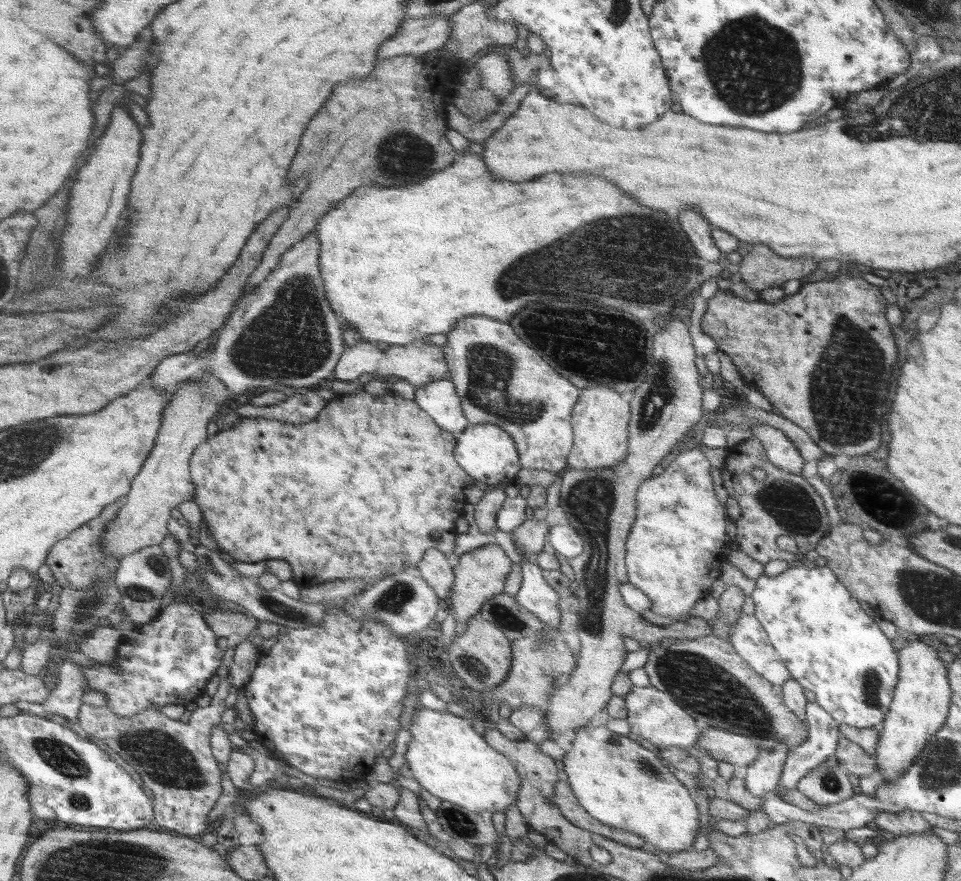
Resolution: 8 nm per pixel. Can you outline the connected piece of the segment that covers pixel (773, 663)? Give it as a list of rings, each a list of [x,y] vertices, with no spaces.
[[[744,613],[738,620],[735,620],[731,629],[729,641],[754,671],[772,684],[782,686],[784,682],[790,680],[791,675],[785,665],[785,659],[769,641],[765,627],[754,614]]]

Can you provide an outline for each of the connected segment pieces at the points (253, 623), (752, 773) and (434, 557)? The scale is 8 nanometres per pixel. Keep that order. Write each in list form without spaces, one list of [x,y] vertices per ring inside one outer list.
[[[212,611],[206,613],[205,617],[210,626],[216,631],[218,637],[228,637],[239,634],[246,638],[252,630],[257,628],[259,620],[253,615],[248,618],[242,613],[230,611]]]
[[[779,744],[774,750],[761,751],[754,762],[741,770],[746,790],[762,797],[770,790],[775,790],[789,752],[790,748],[785,744]]]
[[[431,548],[417,565],[422,578],[435,590],[440,600],[446,600],[450,588],[453,588],[454,574],[448,562],[448,556],[442,551]]]

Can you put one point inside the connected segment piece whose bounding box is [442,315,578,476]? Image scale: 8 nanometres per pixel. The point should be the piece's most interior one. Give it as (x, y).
(496, 375)

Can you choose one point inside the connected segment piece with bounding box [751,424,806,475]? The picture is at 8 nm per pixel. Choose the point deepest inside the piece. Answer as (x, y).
(783, 454)

